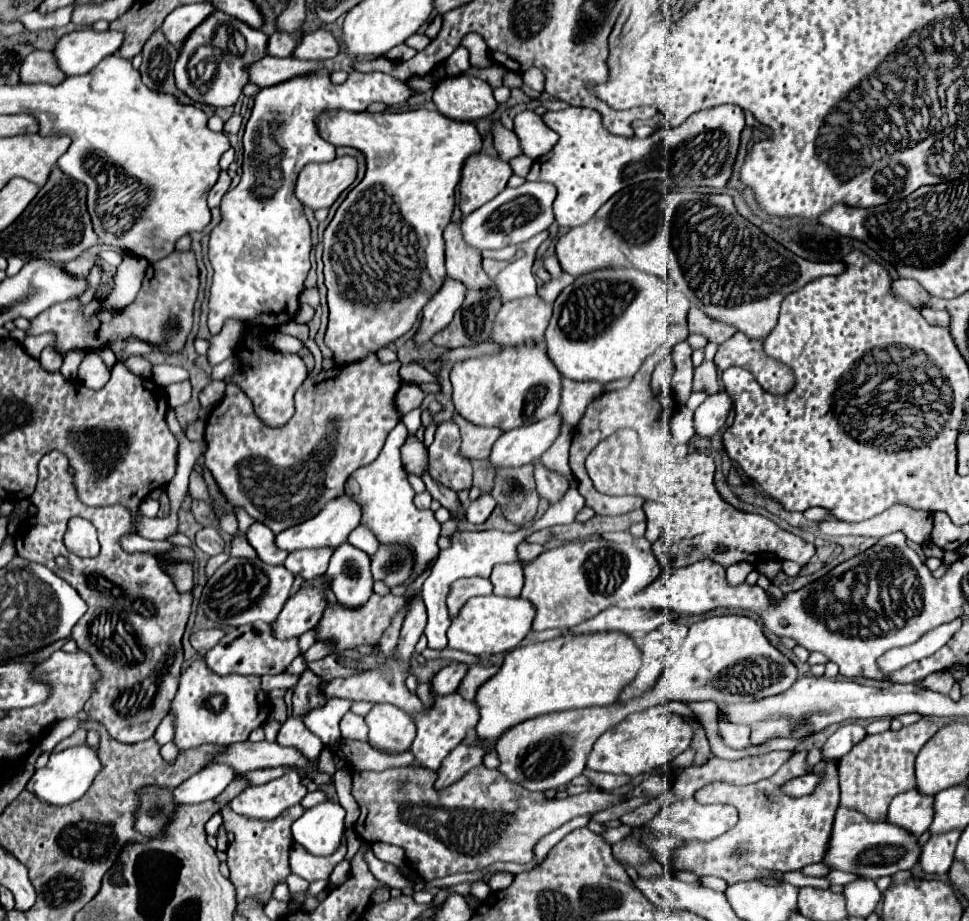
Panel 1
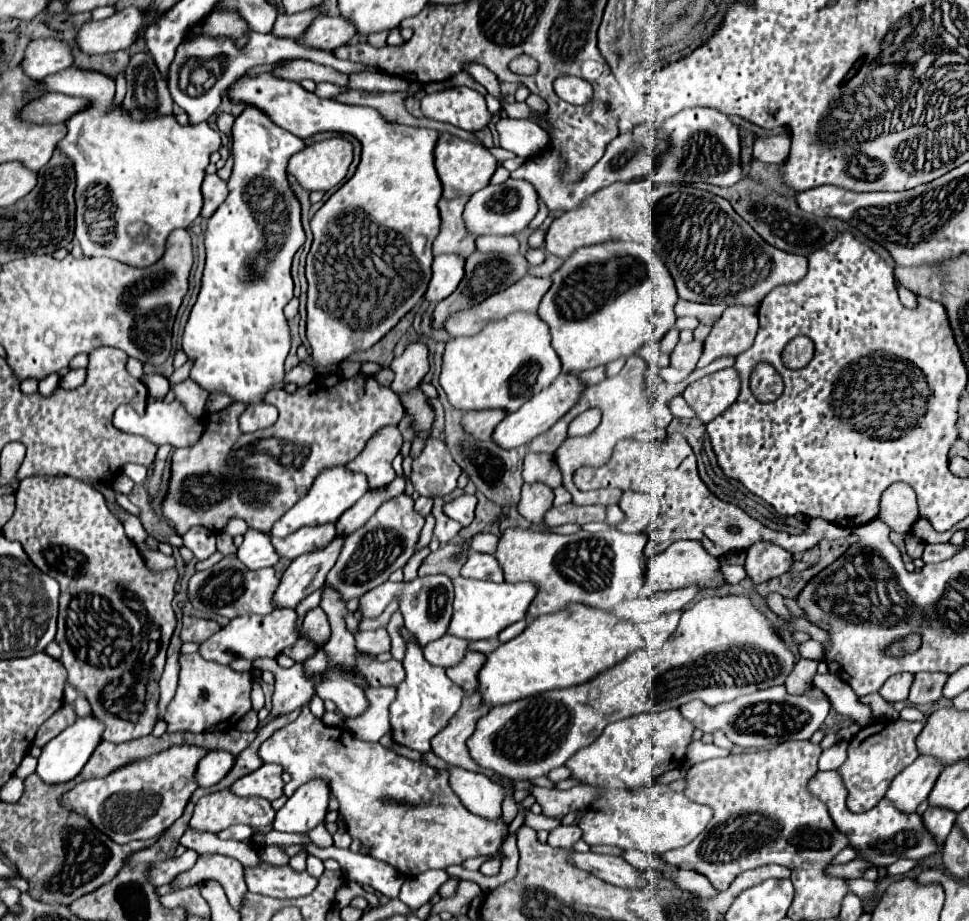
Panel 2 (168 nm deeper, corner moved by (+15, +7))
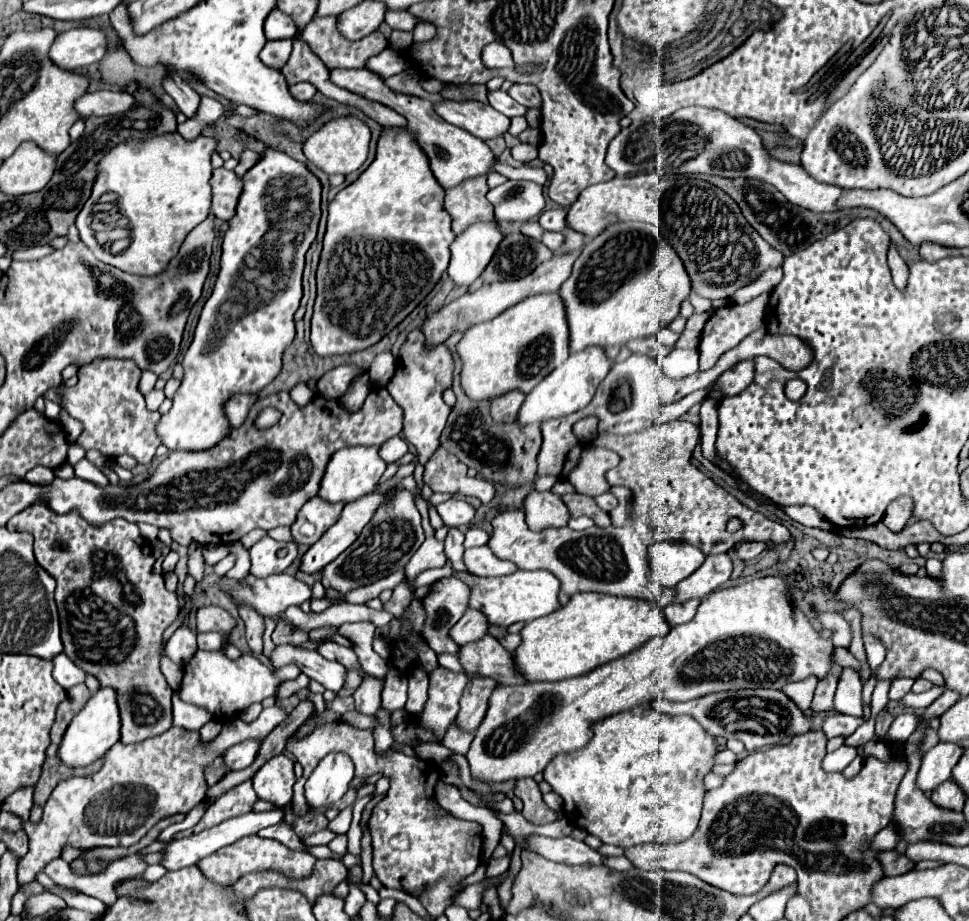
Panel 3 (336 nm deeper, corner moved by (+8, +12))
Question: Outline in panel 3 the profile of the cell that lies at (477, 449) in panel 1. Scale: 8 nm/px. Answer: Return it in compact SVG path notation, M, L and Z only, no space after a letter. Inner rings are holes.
M508 392L500 398L492 398L492 418L496 422L516 422L524 398L522 392Z

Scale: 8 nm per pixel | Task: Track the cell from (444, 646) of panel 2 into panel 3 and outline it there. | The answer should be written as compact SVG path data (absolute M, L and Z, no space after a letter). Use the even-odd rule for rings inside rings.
M468 610L458 622L456 626L450 630L450 636L460 644L468 644L474 640L480 640L480 636L484 636L488 630L488 620L484 620L484 614L476 612L476 610Z

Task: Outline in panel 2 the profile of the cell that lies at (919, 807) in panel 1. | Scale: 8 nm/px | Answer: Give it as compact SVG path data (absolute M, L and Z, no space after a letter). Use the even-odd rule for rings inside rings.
M917 757L891 781L885 799L903 813L915 813L915 809L929 797L941 771L943 767L931 757Z

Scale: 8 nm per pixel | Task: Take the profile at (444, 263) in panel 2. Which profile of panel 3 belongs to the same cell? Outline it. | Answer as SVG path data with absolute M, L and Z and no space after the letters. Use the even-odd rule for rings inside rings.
M498 220L470 224L450 246L450 278L458 286L470 286L488 266L500 240L504 238Z

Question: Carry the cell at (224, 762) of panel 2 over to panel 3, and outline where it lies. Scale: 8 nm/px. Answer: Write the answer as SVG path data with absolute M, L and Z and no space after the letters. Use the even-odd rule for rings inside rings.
M246 740L246 742L240 742L232 748L228 748L224 752L224 760L226 760L228 770L248 768L260 750L260 744L262 744L262 740Z

